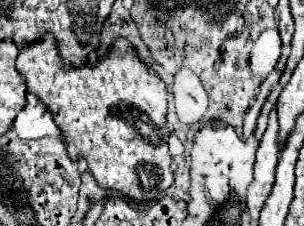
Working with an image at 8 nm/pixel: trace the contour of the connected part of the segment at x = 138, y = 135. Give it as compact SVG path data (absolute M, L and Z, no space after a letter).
M44 33L40 41L20 47L16 65L26 79L28 91L38 95L40 101L54 113L54 121L62 131L70 157L84 157L100 187L120 191L136 201L152 201L168 191L174 175L168 155L166 85L158 75L150 73L150 67L140 61L134 45L126 37L116 37L110 49L104 55L98 55L96 63L86 61L82 67L66 69L56 37L52 33Z

